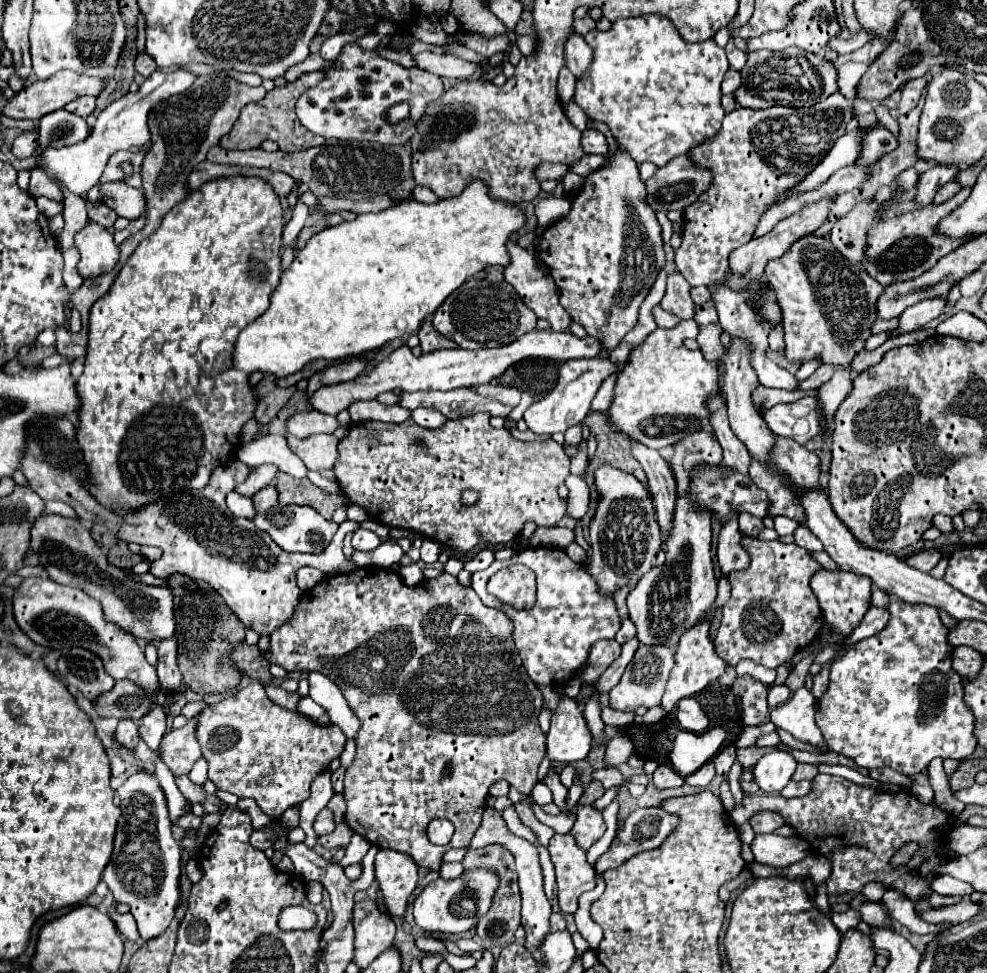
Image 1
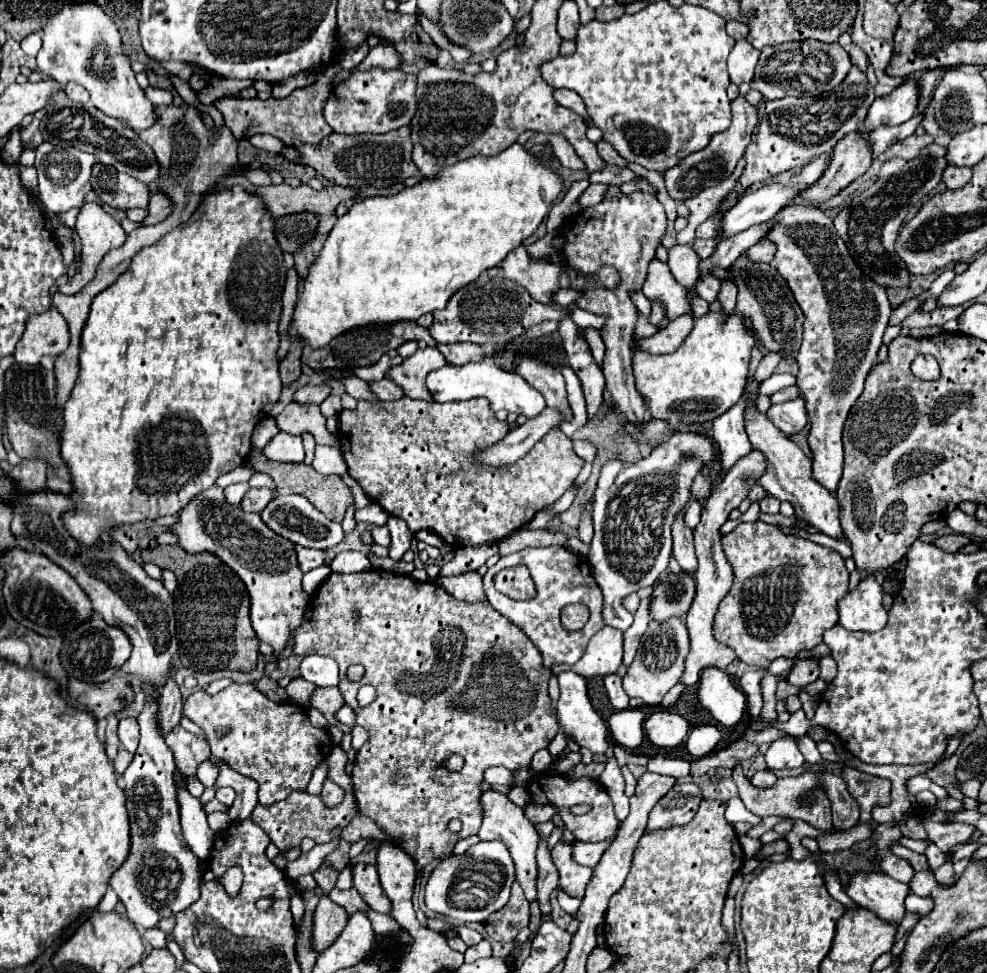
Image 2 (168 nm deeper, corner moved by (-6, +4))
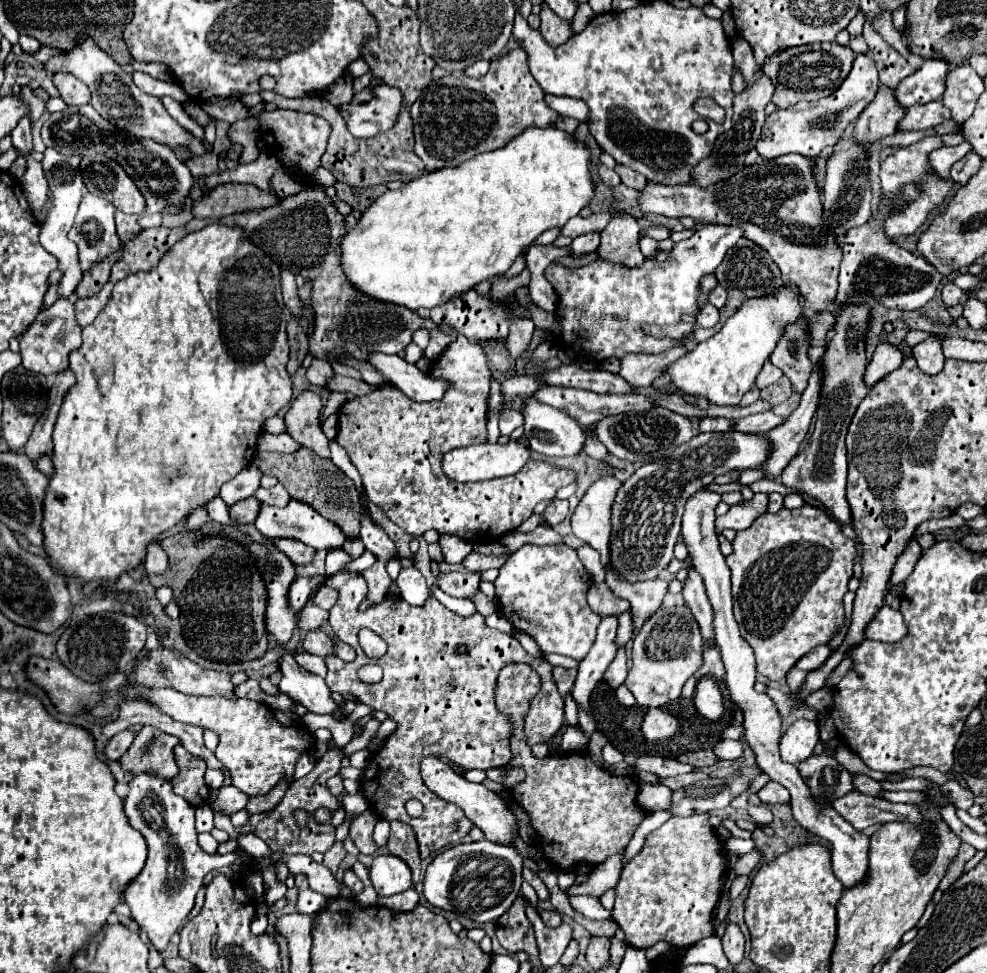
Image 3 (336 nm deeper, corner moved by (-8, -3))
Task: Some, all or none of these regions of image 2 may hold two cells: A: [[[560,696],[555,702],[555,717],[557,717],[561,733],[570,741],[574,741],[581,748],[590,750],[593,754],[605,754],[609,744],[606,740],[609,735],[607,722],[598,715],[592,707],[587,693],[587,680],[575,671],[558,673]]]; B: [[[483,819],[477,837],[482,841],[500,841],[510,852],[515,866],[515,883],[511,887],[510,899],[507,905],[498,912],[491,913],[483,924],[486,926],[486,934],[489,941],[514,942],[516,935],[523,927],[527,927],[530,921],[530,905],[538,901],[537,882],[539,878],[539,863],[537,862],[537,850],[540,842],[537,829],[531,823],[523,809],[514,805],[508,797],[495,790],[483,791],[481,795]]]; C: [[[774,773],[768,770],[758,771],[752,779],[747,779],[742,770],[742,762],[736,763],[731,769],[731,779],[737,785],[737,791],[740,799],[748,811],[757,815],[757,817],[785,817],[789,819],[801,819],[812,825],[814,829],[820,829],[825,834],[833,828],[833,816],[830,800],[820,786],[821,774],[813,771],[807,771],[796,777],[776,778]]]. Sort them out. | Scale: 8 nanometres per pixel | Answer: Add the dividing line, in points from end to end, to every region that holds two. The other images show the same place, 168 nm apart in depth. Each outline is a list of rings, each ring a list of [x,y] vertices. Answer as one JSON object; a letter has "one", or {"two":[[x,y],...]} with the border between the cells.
{"A":"one","B":{"two":[[515,882],[521,887],[522,894],[529,902]]},"C":{"two":[[777,779],[772,786],[766,788],[755,786],[750,780]]}}

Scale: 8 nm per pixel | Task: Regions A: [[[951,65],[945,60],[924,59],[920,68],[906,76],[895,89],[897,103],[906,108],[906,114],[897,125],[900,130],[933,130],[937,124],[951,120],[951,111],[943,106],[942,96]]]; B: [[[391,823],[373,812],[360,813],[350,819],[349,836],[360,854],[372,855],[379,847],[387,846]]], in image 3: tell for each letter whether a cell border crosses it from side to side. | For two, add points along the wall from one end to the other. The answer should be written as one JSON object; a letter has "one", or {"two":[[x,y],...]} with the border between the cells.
{"A":{"two":[[941,99],[934,99],[925,103],[915,103],[907,109]]},"B":{"two":[[378,818],[372,830],[372,838],[378,847]]}}

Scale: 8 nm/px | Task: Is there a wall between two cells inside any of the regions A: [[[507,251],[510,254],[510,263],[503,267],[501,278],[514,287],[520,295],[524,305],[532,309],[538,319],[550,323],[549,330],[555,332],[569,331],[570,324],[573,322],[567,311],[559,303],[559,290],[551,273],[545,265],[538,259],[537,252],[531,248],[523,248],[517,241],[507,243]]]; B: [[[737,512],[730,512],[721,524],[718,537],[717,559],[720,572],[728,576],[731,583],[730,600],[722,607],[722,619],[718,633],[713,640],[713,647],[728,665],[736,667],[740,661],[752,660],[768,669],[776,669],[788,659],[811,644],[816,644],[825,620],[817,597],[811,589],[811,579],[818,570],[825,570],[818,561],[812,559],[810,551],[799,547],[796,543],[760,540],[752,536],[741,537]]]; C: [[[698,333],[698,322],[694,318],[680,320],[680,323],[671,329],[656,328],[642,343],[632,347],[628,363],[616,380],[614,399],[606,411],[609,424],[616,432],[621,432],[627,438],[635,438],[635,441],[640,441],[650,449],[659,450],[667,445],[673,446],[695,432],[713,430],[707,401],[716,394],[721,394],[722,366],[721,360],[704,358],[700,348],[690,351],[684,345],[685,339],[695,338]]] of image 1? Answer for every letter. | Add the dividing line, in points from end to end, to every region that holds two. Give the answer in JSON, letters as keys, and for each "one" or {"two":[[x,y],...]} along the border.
{"A":"one","B":{"two":[[741,537],[739,545],[747,553],[748,563],[743,568],[734,570],[728,576]]},"C":"one"}

